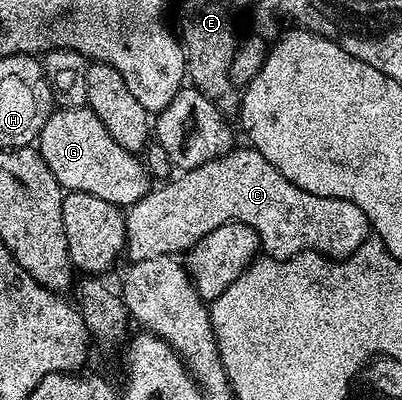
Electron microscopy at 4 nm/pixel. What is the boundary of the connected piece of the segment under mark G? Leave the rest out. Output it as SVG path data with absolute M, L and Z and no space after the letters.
M88 106L52 110L39 131L37 150L64 192L89 193L93 197L101 197L101 201L109 201L115 207L126 209L141 201L149 190L146 166L136 154L117 145L117 141L109 137L109 129L101 125L97 113L93 113Z

